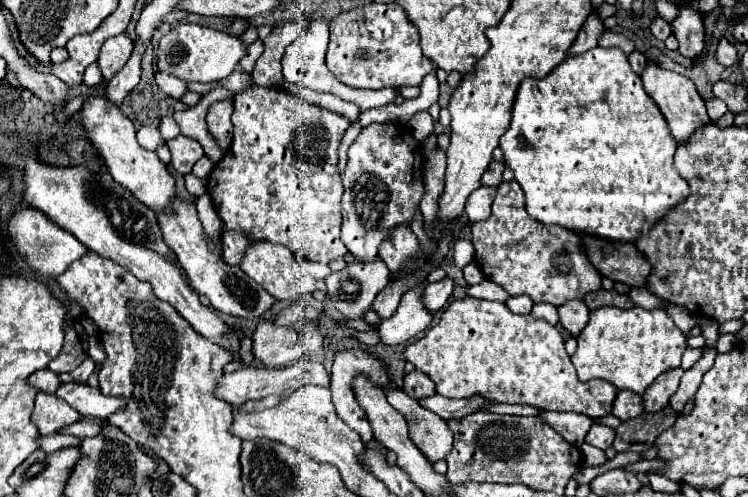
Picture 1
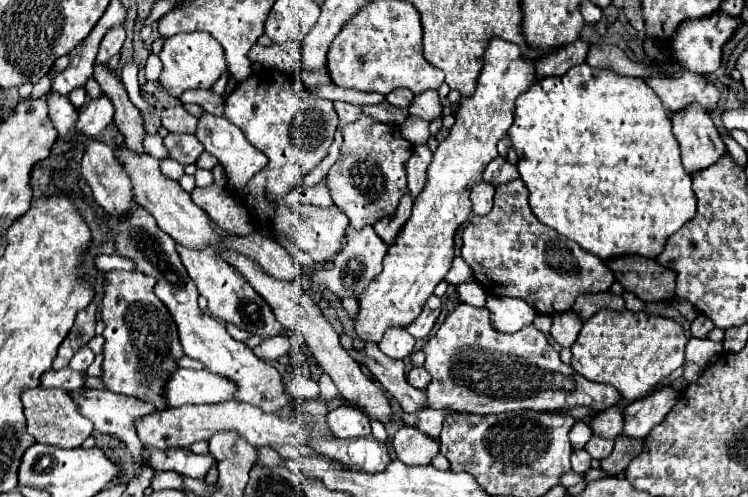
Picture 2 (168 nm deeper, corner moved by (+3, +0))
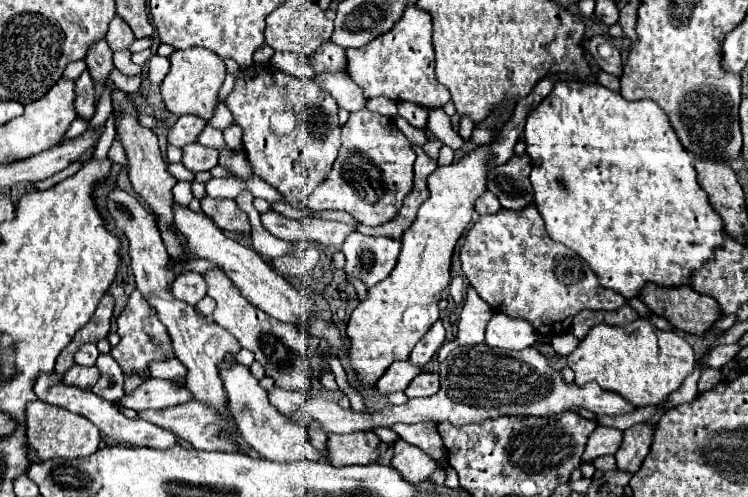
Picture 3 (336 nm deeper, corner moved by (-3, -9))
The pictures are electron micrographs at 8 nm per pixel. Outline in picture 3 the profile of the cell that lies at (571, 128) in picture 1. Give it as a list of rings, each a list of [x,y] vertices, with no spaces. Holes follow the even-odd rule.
[[[558,81],[552,89],[552,93],[534,109],[528,113],[526,127],[524,127],[524,143],[526,153],[532,159],[532,173],[530,181],[534,187],[534,203],[546,223],[548,235],[574,249],[588,265],[590,269],[600,277],[600,283],[608,289],[618,291],[626,299],[632,299],[640,293],[642,285],[646,281],[652,281],[656,285],[682,285],[686,283],[686,277],[690,271],[700,269],[700,265],[712,257],[712,249],[722,245],[722,219],[716,215],[716,211],[710,207],[706,193],[700,189],[696,181],[696,169],[692,165],[692,153],[680,145],[680,139],[676,137],[676,131],[672,131],[672,123],[668,121],[668,115],[652,101],[652,99],[640,99],[640,101],[628,101],[620,93],[614,93],[600,83],[584,83],[584,81]]]

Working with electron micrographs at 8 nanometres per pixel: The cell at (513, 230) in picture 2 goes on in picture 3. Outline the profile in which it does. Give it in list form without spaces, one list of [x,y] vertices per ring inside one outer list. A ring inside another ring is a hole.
[[[536,205],[520,211],[500,209],[494,215],[480,217],[468,229],[460,259],[470,285],[494,311],[528,319],[544,337],[568,331],[572,317],[582,309],[614,311],[626,303],[620,293],[602,289],[582,257],[548,237]]]

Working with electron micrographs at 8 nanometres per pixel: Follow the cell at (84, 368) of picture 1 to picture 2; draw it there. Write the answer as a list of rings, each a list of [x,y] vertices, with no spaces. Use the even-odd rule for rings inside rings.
[[[82,346],[82,348],[72,356],[72,360],[70,360],[70,368],[80,370],[80,372],[86,372],[88,366],[92,364],[92,360],[94,360],[94,352],[92,352],[88,346]]]

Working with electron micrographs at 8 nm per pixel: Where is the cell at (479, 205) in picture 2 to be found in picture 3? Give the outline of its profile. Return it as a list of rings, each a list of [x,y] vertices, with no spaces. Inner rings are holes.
[[[486,191],[478,201],[476,201],[476,211],[480,215],[492,215],[500,211],[500,201],[494,197],[494,193]]]

